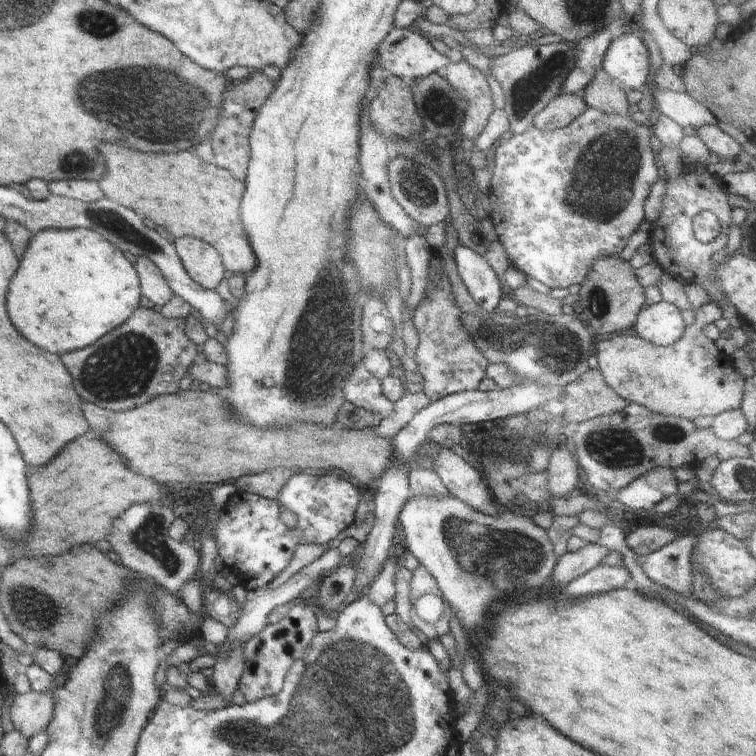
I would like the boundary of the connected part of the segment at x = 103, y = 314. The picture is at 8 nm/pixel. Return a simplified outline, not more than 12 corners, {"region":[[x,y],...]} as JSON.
{"region":[[42,230],[10,282],[18,332],[56,354],[140,307],[96,230]]}

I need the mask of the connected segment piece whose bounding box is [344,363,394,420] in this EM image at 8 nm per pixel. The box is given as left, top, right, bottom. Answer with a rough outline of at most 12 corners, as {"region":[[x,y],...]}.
{"region":[[362,363],[346,380],[344,398],[358,408],[394,412],[381,381]]}

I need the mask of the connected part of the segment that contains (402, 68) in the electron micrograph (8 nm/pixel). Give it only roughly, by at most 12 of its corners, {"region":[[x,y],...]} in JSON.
{"region":[[393,27],[379,65],[408,83],[450,60],[429,39]]}

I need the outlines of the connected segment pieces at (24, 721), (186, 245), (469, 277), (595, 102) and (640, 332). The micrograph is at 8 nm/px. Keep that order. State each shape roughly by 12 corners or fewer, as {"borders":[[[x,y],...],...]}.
{"borders":[[[51,692],[17,694],[14,731],[26,740],[46,731],[54,714]],[[182,236],[174,248],[188,276],[215,290],[224,278],[218,252]],[[460,243],[454,260],[468,298],[494,313],[505,292],[488,261]],[[594,78],[582,97],[587,107],[628,114],[625,90],[612,78]],[[666,301],[646,304],[632,332],[670,346],[684,334],[680,311]]]}

